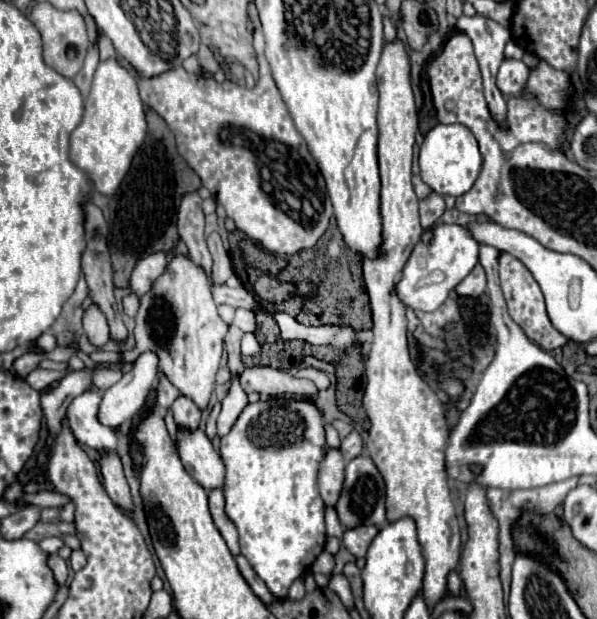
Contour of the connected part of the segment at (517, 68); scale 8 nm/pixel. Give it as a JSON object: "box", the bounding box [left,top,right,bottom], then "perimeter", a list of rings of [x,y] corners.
{"box":[497,59,529,95],"perimeter":[[[505,59],[497,73],[497,87],[503,95],[519,95],[529,79],[529,67],[517,59]]]}

